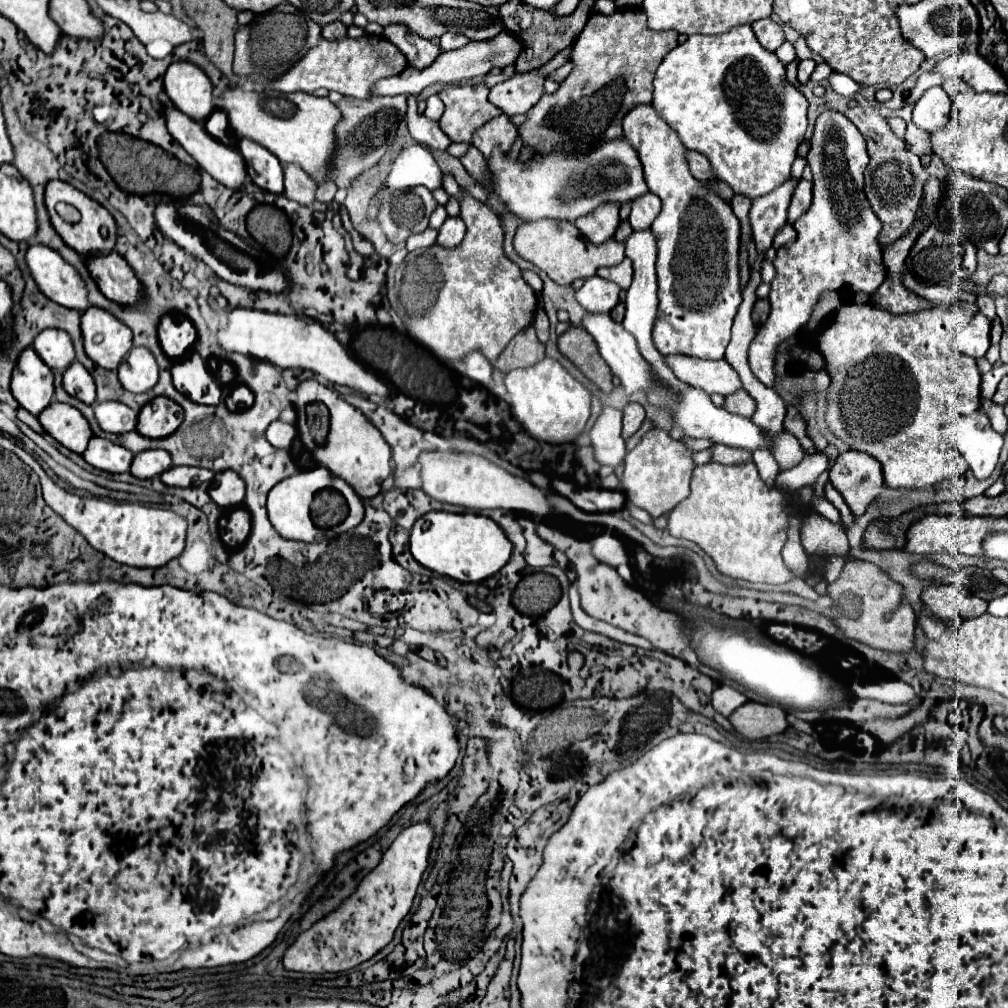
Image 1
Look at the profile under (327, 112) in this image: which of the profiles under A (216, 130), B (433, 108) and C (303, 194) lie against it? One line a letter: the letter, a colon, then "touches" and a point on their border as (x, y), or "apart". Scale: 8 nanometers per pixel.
A: touches (223, 111)
B: apart
C: touches (303, 169)

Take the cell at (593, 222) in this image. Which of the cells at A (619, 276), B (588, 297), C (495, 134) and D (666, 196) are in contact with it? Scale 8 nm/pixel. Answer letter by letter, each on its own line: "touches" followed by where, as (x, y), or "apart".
A: apart
B: apart
C: apart
D: apart

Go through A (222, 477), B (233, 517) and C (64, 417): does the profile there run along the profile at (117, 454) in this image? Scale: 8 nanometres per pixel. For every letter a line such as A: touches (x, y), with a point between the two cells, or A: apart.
A: apart
B: apart
C: touches (86, 445)

